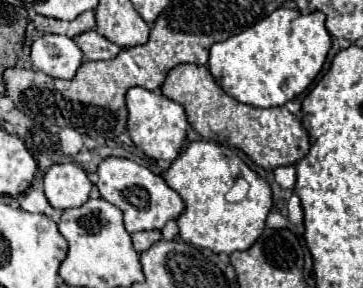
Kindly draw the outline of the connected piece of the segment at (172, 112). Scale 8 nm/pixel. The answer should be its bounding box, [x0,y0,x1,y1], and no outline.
[125,88,187,162]

